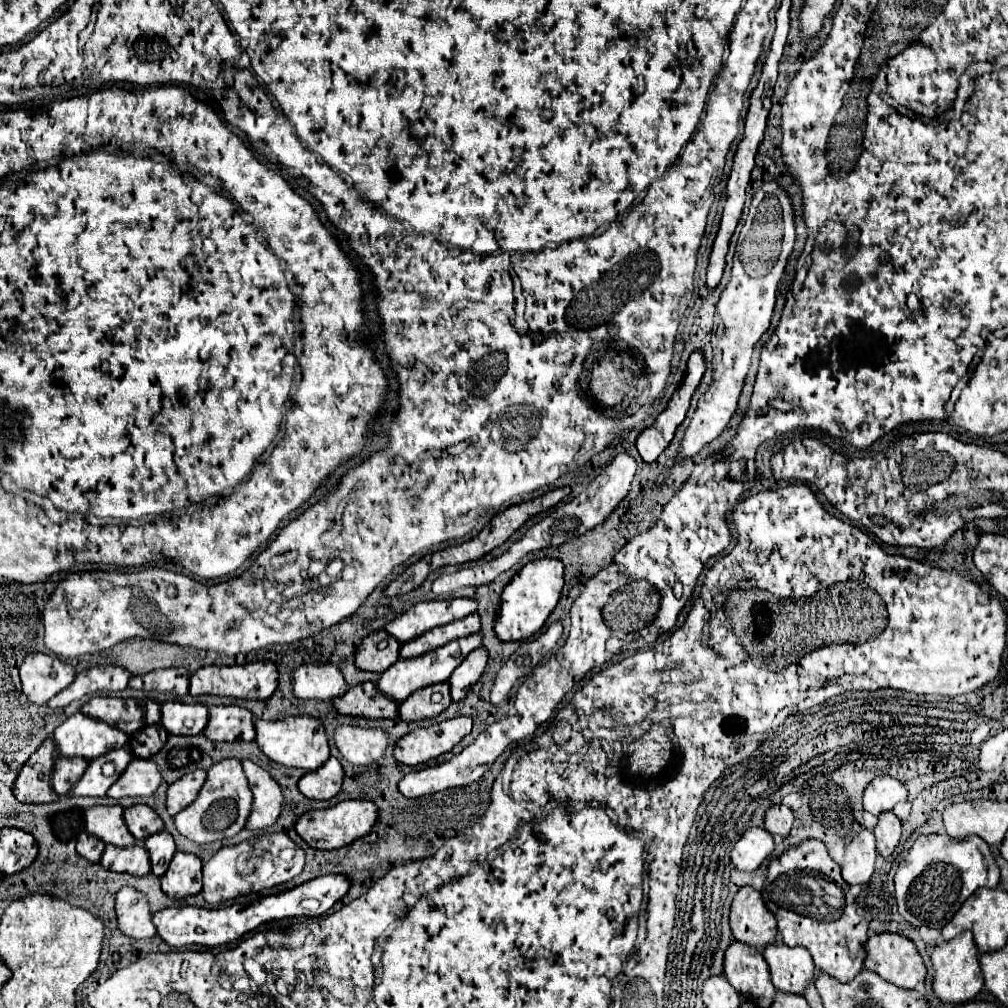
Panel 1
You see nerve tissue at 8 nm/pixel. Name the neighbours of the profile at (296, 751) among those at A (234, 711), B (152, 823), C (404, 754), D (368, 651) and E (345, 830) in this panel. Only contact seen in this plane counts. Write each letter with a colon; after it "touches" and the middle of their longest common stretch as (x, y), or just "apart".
A: touches (255, 729)
B: apart
C: apart
D: apart
E: apart

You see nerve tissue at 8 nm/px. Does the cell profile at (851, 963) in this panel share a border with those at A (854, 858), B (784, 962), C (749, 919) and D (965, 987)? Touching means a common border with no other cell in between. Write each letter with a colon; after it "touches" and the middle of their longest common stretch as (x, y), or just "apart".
A: touches (842, 876)
B: touches (802, 947)
C: touches (771, 912)
D: apart

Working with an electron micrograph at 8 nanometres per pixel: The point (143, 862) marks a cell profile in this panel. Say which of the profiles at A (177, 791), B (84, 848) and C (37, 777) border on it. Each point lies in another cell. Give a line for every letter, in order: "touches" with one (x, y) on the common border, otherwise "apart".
A: apart
B: touches (102, 852)
C: apart

